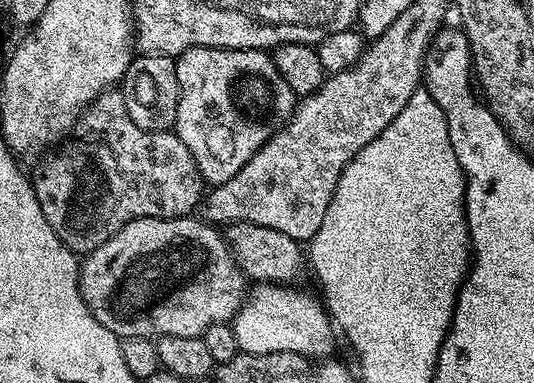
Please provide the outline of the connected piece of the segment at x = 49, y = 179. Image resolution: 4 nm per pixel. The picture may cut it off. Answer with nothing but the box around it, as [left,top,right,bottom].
[33,90,205,256]

